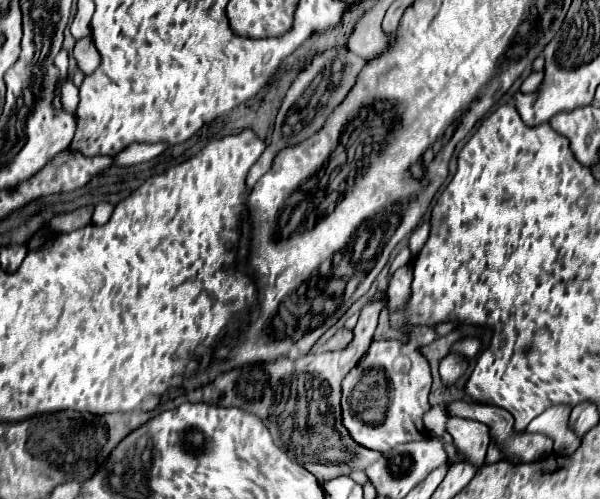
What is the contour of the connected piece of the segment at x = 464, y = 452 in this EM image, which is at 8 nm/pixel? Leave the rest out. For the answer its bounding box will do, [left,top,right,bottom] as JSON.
[447,418,491,470]

